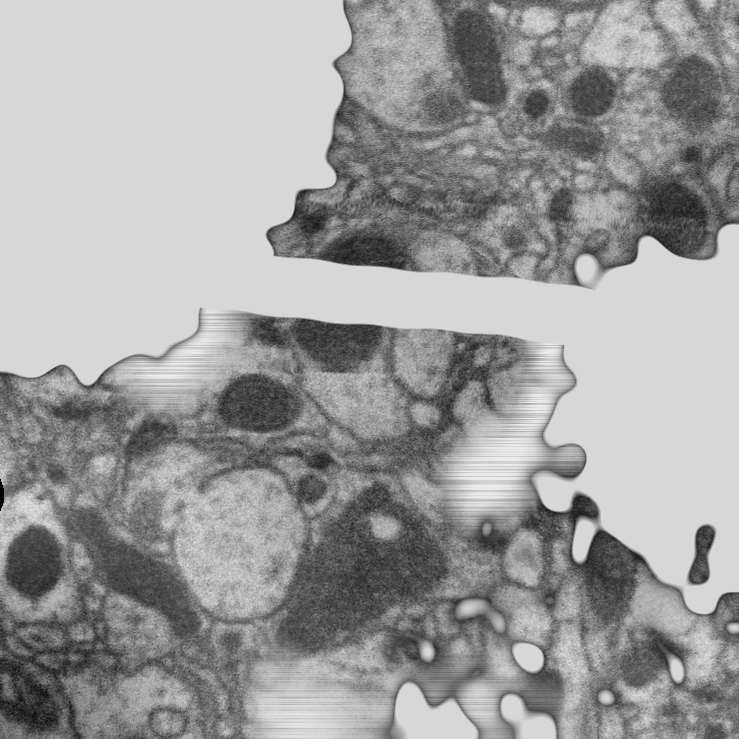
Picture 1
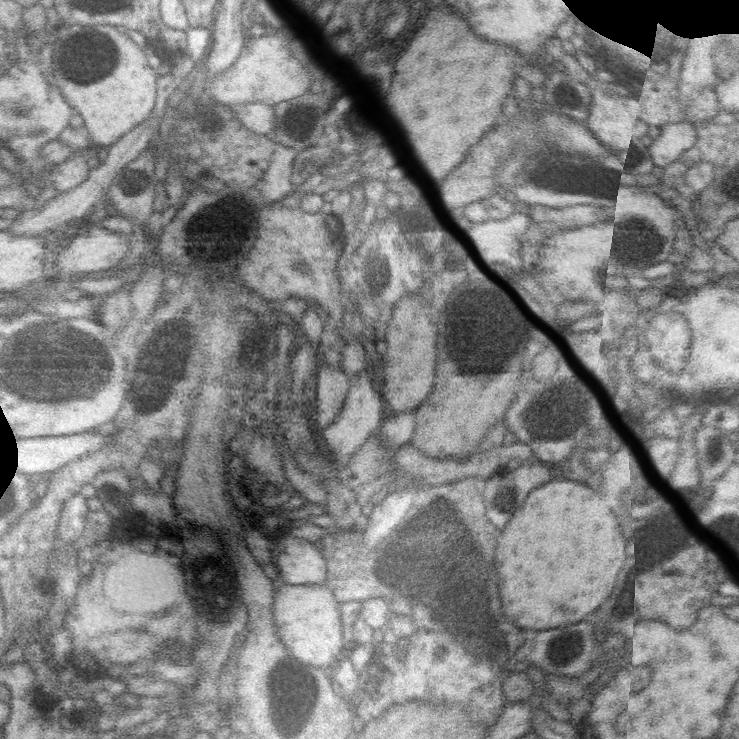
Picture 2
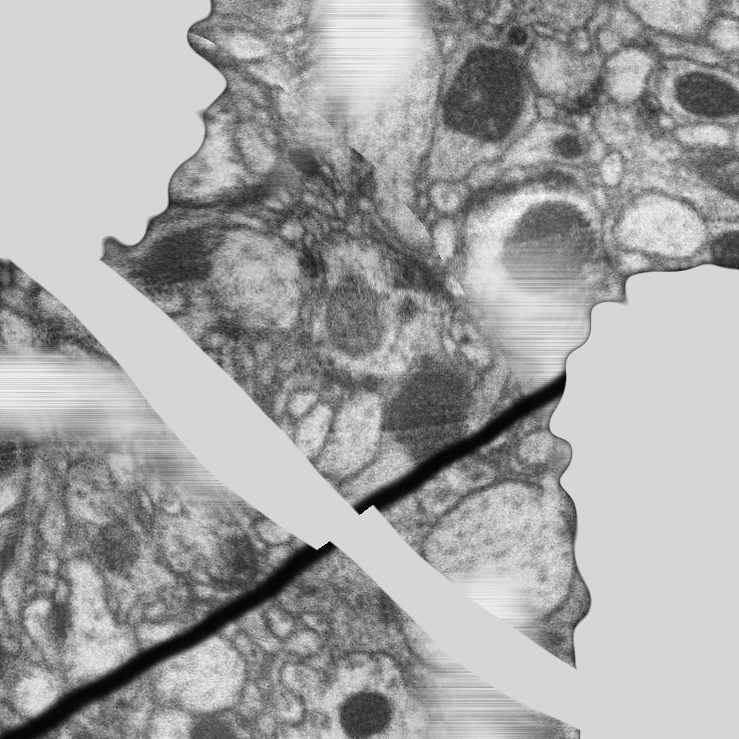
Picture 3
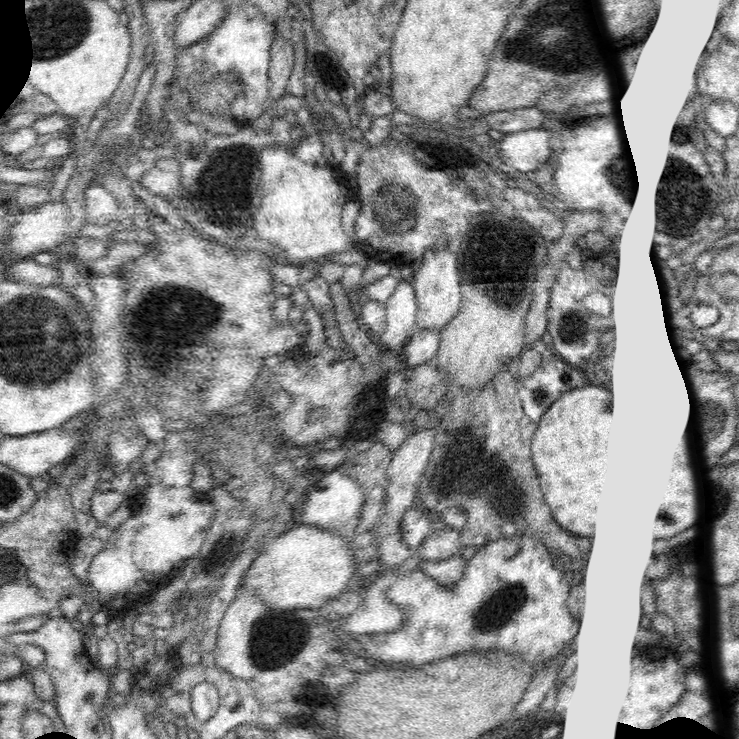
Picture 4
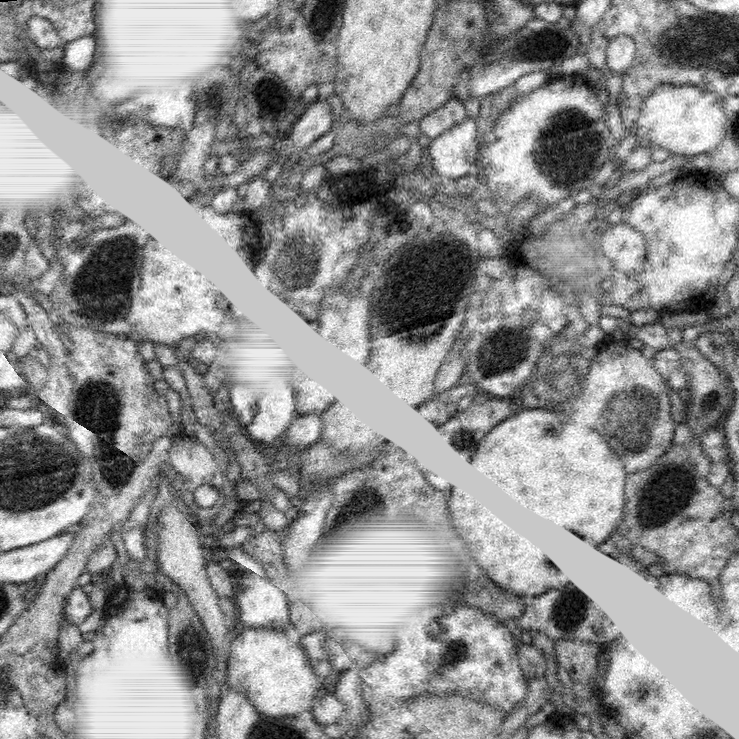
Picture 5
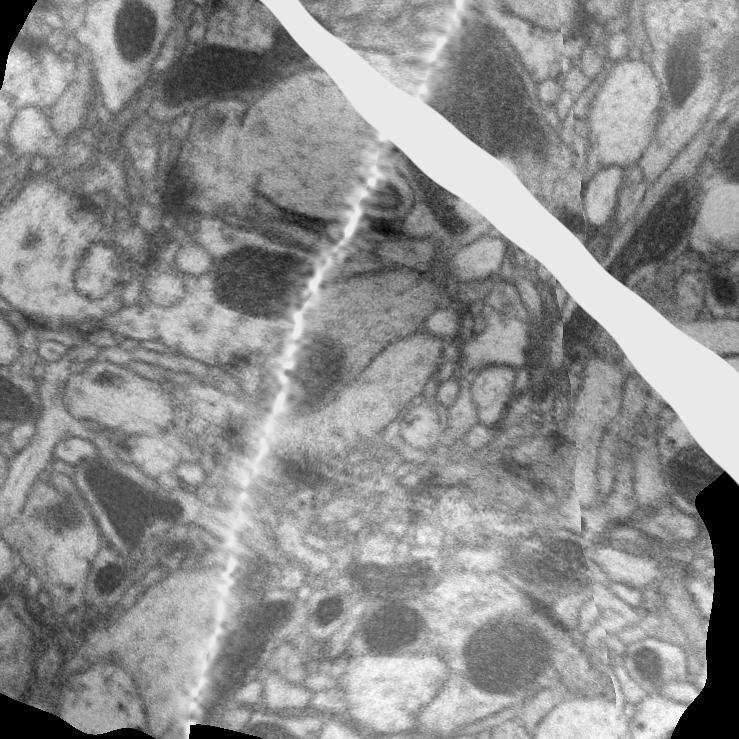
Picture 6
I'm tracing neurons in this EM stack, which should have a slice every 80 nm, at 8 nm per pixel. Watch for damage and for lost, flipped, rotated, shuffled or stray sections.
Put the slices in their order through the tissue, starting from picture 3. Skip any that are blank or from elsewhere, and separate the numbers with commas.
3, 4, 5, 2, 1, 6

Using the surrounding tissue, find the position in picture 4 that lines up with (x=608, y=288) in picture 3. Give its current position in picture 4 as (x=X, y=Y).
(x=729, y=246)

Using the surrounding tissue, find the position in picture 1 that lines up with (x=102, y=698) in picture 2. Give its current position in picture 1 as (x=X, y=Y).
(x=693, y=714)

